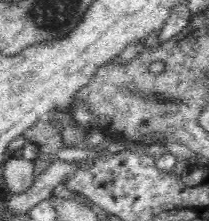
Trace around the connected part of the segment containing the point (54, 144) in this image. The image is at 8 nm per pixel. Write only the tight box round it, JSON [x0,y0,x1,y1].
[24,119,66,182]

